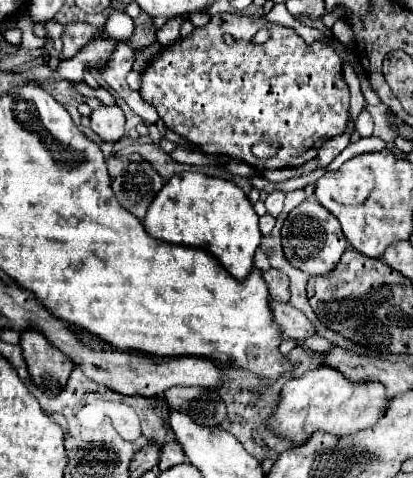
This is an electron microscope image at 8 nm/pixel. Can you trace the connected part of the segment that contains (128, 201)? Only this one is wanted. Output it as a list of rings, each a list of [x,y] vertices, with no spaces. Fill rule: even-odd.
[[[116,154],[106,158],[106,164],[118,202],[142,220],[156,194],[154,188],[160,192],[164,180],[140,154]]]

